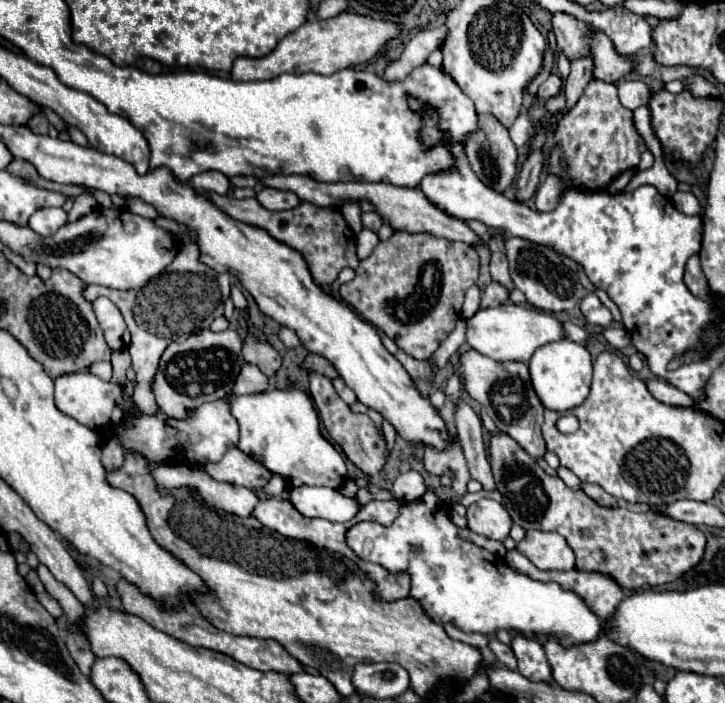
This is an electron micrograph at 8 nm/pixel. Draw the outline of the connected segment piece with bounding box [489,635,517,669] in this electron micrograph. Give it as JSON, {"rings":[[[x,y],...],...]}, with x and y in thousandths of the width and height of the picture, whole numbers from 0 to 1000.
{"rings":[[[683,903],[674,906],[674,923],[683,929],[683,935],[686,935],[686,940],[691,946],[697,946],[699,952],[713,952],[713,937],[710,937],[705,920],[697,917],[697,915],[691,915],[691,912],[686,912]]]}

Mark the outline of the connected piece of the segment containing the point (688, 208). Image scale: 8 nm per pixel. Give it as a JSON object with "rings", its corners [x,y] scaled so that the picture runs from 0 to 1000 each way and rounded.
{"rings":[[[934,272],[928,277],[928,289],[931,294],[945,303],[945,306],[961,306],[964,303],[964,286],[956,275],[942,275],[942,272]]]}

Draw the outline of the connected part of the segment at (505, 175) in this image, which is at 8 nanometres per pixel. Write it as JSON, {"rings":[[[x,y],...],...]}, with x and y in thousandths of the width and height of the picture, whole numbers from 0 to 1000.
{"rings":[[[661,164],[661,186],[644,198],[641,220],[647,226],[652,246],[680,272],[697,275],[708,263],[713,249],[713,229],[716,229],[713,209],[702,198],[699,183],[680,164]]]}

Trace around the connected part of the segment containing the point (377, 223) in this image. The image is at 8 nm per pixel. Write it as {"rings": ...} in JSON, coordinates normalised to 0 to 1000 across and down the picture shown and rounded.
{"rings":[[[499,302],[498,314],[502,324],[521,330],[528,316],[517,302]]]}

